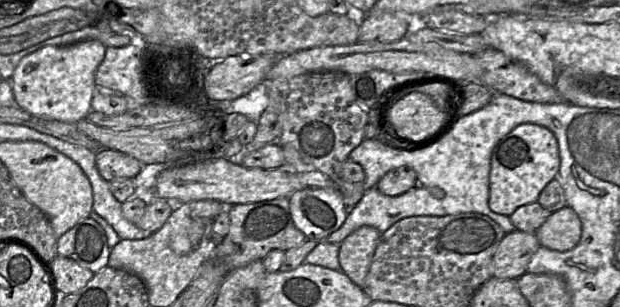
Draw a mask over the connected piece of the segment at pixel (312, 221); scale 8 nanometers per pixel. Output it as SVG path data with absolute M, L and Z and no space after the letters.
M308 187L295 191L288 198L291 218L306 240L324 241L338 230L347 217L347 209L340 191L335 188Z

